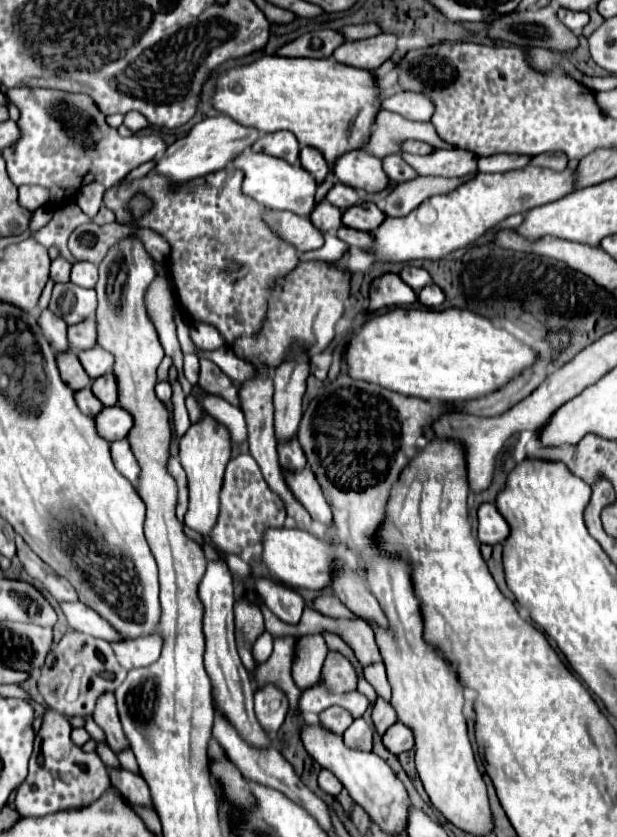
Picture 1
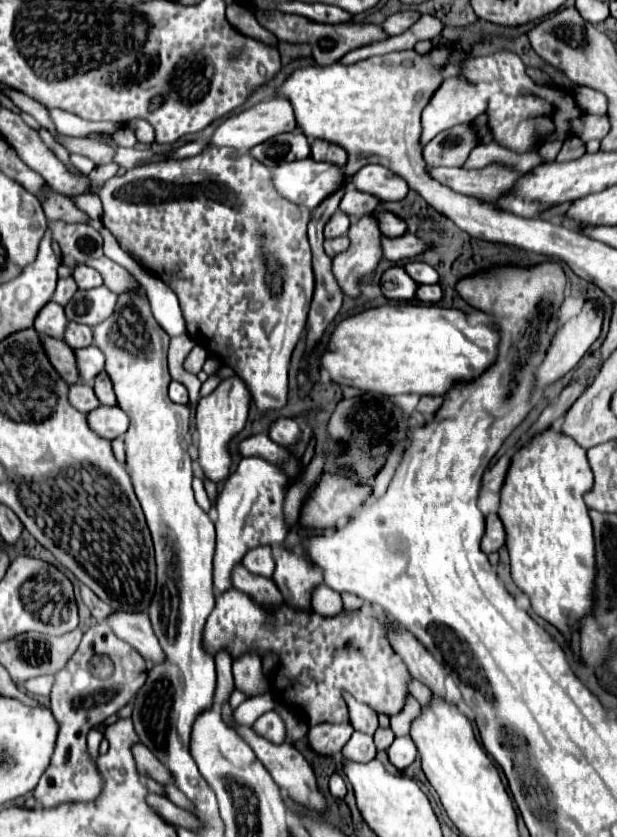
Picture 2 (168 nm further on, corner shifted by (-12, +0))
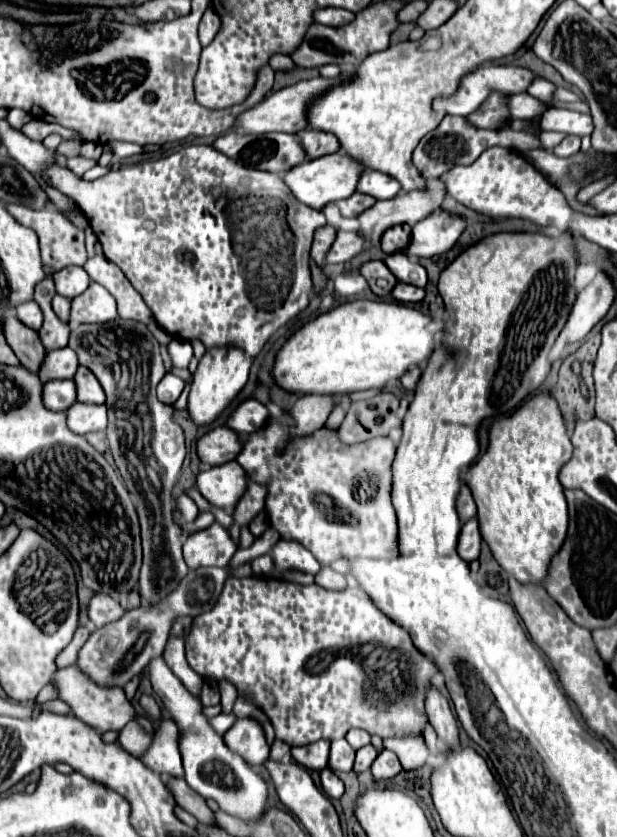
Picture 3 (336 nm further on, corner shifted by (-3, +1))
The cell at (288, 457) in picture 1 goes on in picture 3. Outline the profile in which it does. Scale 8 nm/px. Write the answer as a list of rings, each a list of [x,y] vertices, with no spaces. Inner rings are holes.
[[[256,399],[242,401],[226,419],[226,427],[236,431],[238,435],[248,435],[252,431],[258,431],[268,421],[268,409],[258,403]]]

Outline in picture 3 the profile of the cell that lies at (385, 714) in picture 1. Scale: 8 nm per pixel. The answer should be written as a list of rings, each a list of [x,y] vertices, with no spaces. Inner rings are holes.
[[[368,745],[368,747],[362,747],[360,751],[356,751],[354,773],[364,773],[364,771],[368,771],[368,769],[370,769],[370,765],[374,763],[376,755],[378,755],[378,753],[374,751],[374,747],[372,747],[372,745]]]

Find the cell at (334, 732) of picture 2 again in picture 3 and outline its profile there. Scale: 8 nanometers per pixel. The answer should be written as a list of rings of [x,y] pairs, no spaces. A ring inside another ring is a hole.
[[[316,741],[312,745],[302,745],[302,747],[292,747],[292,757],[296,763],[300,763],[306,769],[312,771],[322,771],[328,765],[328,741]]]

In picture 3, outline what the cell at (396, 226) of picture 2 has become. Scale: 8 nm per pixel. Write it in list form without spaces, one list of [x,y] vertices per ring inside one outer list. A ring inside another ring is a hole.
[[[396,225],[396,227],[388,229],[388,231],[384,231],[380,243],[382,243],[382,251],[386,255],[404,251],[408,247],[408,243],[410,243],[410,225]]]

